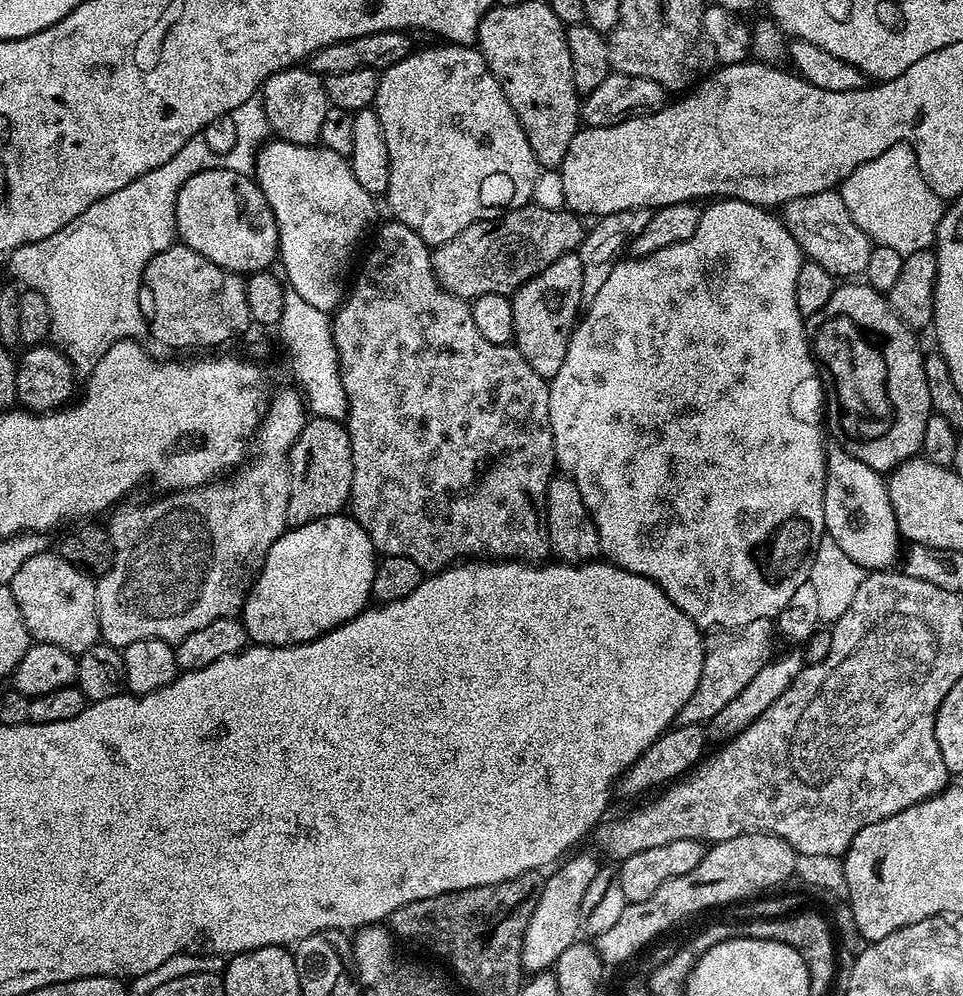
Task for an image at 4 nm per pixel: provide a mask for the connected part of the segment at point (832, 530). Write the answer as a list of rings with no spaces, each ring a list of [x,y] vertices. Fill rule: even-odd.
[[[839,446],[827,449],[826,494],[824,495],[824,531],[848,557],[865,570],[888,570],[897,563],[902,552],[902,537],[890,506],[885,477],[870,470],[866,462],[858,462]]]

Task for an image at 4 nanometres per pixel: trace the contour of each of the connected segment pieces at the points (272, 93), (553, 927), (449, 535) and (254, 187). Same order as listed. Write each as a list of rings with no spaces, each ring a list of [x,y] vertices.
[[[304,66],[276,72],[264,80],[258,95],[268,119],[268,127],[279,139],[289,140],[292,144],[310,145],[319,141],[322,122],[330,105],[324,80],[317,72],[309,72]]]
[[[588,852],[582,853],[581,856],[576,855],[569,855],[555,869],[557,872],[545,879],[544,889],[538,898],[538,906],[534,906],[534,914],[530,914],[530,923],[526,925],[526,934],[522,938],[520,967],[525,973],[549,971],[556,965],[558,958],[562,958],[562,950],[566,950],[566,946],[577,943],[581,935],[582,897],[590,887],[590,882],[594,882],[594,874],[600,872],[602,864]]]
[[[395,218],[389,221],[389,224],[384,224],[377,230],[376,237],[372,240],[372,249],[369,250],[356,281],[353,284],[351,281],[340,307],[331,317],[332,337],[340,359],[340,377],[348,399],[346,427],[352,447],[350,515],[359,522],[362,530],[366,530],[377,553],[410,558],[410,562],[414,562],[428,574],[439,572],[440,569],[465,558],[518,560],[529,564],[547,561],[550,549],[544,517],[544,499],[557,467],[556,447],[552,441],[550,426],[549,381],[542,379],[533,370],[530,362],[522,358],[515,346],[486,342],[478,326],[474,326],[469,301],[450,294],[436,281],[429,245],[422,238],[418,238],[418,234],[410,230],[410,226]]]
[[[203,168],[194,178],[190,178],[178,190],[176,203],[176,235],[186,246],[198,250],[210,262],[214,262],[227,272],[251,274],[271,269],[277,263],[280,254],[278,226],[274,222],[274,210],[266,202],[260,185],[252,176],[243,176],[234,170],[225,168]]]

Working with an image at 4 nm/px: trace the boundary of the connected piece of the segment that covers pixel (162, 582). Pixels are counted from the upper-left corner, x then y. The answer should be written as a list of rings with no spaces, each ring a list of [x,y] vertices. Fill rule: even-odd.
[[[284,388],[271,397],[256,430],[254,455],[246,466],[228,478],[233,480],[221,478],[200,488],[160,494],[149,504],[124,502],[107,517],[106,527],[116,553],[112,569],[96,580],[103,643],[123,650],[138,639],[178,642],[186,634],[194,634],[194,630],[202,630],[202,626],[210,626],[218,618],[235,617],[243,609],[270,546],[289,527],[286,518],[286,502],[290,502],[288,455],[306,423],[306,401],[292,388]]]

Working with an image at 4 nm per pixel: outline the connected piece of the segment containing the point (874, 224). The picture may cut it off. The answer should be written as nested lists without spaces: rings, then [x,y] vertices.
[[[895,144],[886,154],[859,164],[838,191],[846,202],[846,210],[850,210],[850,218],[872,239],[873,245],[891,246],[903,256],[935,245],[936,227],[944,216],[946,204],[926,186],[918,158],[909,144]]]

